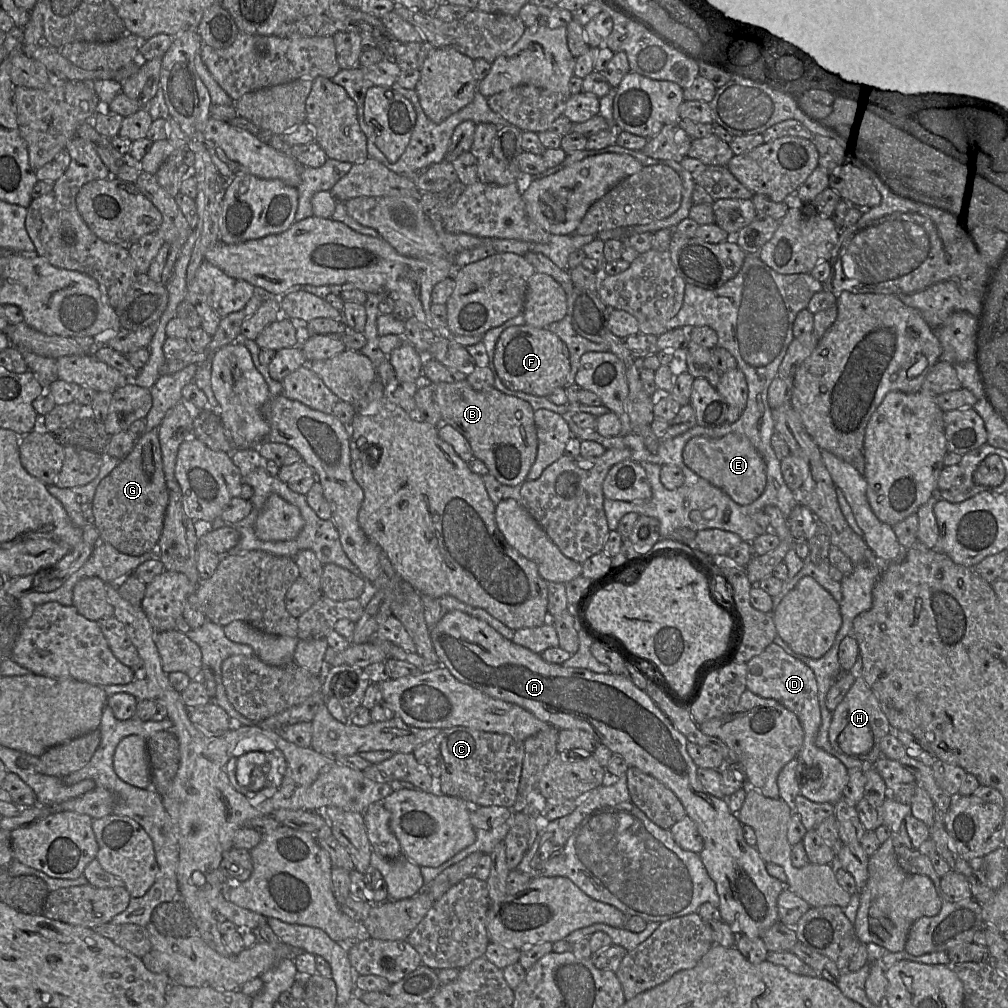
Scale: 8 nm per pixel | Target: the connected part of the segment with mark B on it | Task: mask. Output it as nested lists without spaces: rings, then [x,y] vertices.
[[[466,380],[433,385],[434,401],[442,423],[451,425],[467,439],[473,456],[481,460],[488,473],[502,485],[522,485],[537,455],[536,426],[531,405],[495,387],[475,390]]]

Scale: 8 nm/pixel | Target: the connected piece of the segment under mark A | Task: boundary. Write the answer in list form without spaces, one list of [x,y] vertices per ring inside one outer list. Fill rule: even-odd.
[[[458,610],[447,612],[430,628],[429,634],[440,665],[447,668],[458,681],[492,698],[518,705],[557,729],[589,732],[614,754],[622,756],[628,766],[653,776],[672,790],[682,803],[686,815],[697,825],[703,839],[703,849],[699,855],[708,875],[715,882],[721,920],[736,929],[735,932],[750,938],[761,938],[766,929],[779,921],[777,899],[785,884],[767,873],[767,863],[758,850],[746,842],[743,824],[730,811],[727,799],[717,798],[704,789],[697,777],[698,766],[687,752],[687,738],[672,725],[645,691],[622,675],[599,674],[588,669],[550,664],[540,654],[506,639],[485,621]]]

